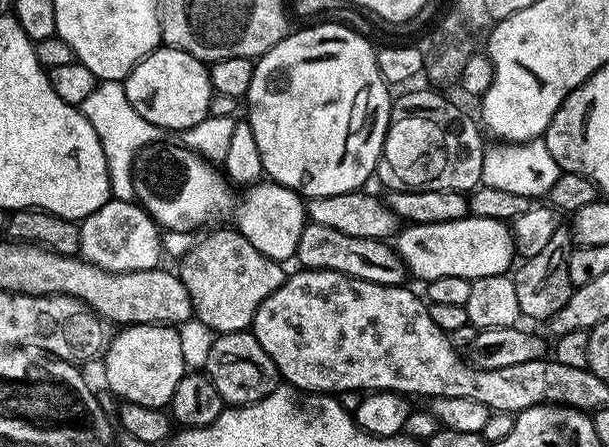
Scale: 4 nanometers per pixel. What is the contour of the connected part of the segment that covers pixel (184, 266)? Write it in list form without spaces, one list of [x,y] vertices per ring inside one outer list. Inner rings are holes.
[[[227,228],[214,230],[207,238],[198,238],[177,263],[176,273],[191,297],[193,317],[219,335],[250,330],[256,308],[284,284],[286,269],[283,263],[264,256],[264,252],[256,252],[240,231]]]

